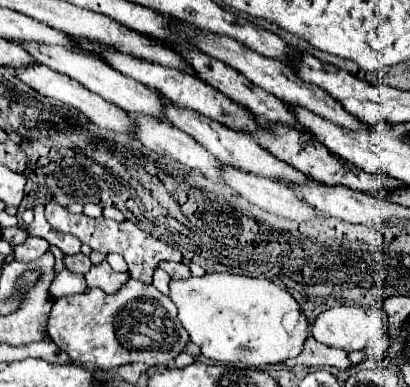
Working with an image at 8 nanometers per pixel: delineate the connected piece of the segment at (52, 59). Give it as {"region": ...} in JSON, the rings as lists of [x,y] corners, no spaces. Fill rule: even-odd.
{"region":[[[22,42],[22,46],[42,64],[46,64],[48,68],[52,68],[54,72],[66,74],[70,78],[74,78],[76,82],[80,82],[82,86],[86,86],[90,92],[102,96],[104,100],[120,106],[122,110],[130,112],[130,114],[150,114],[150,118],[162,118],[162,122],[166,120],[166,102],[164,98],[150,90],[148,86],[142,86],[140,82],[134,82],[132,78],[126,78],[124,74],[118,74],[118,70],[114,70],[112,66],[108,66],[106,62],[100,62],[94,56],[84,56],[84,54],[76,54],[68,48],[62,46],[42,46],[42,44],[26,44]]]}

